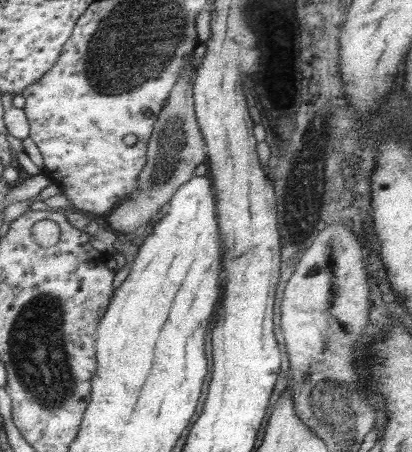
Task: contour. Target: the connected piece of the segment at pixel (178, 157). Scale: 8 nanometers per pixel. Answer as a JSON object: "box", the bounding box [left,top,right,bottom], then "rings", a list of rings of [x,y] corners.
{"box":[108,69,209,236],"rings":[[[190,69],[182,73],[182,76],[178,79],[178,86],[172,90],[170,98],[168,98],[159,114],[155,124],[154,136],[150,140],[150,164],[144,168],[144,171],[142,171],[139,177],[139,188],[137,188],[137,192],[133,192],[128,200],[119,204],[108,216],[108,222],[112,230],[124,236],[125,234],[136,233],[138,228],[146,226],[162,210],[162,206],[172,200],[178,189],[196,176],[196,166],[206,164],[208,152],[209,146],[207,145],[205,134],[197,117],[197,106],[195,105],[193,94],[193,70]]]}

